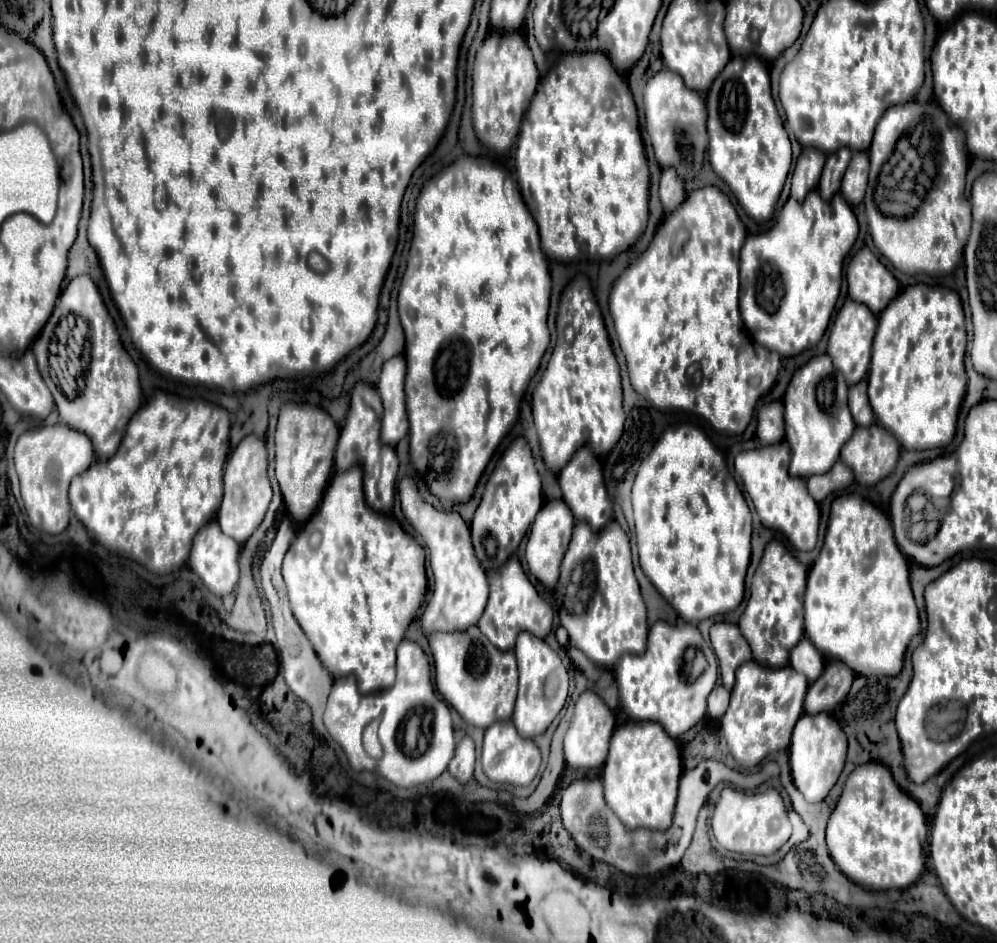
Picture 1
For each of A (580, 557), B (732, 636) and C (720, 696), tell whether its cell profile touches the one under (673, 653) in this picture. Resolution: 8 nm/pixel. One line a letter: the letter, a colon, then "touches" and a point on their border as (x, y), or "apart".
A: touches (634, 653)
B: touches (716, 657)
C: touches (707, 697)

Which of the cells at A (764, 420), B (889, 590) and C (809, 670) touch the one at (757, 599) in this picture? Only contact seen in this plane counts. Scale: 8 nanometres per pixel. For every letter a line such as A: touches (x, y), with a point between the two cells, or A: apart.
A: apart
B: touches (803, 601)
C: touches (792, 648)

